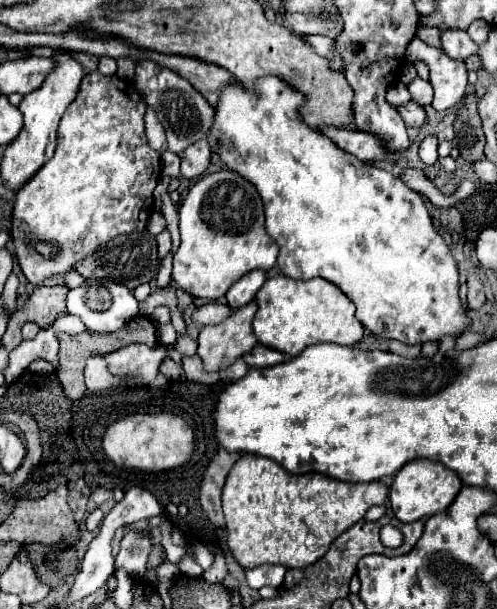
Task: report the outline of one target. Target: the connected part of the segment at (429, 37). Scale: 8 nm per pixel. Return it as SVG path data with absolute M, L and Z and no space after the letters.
M420 27L420 29L418 29L418 37L420 37L426 45L432 45L432 47L442 49L442 45L440 45L440 31L438 31L438 29L434 29L434 27Z

